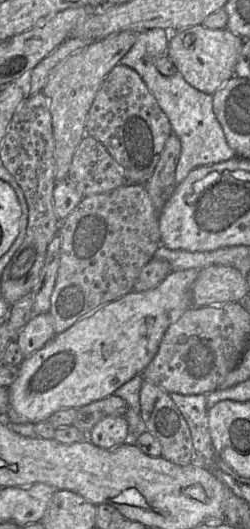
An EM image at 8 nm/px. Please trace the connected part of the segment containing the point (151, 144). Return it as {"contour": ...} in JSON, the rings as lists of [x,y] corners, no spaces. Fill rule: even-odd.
{"contour":[[[118,64],[106,75],[95,95],[87,114],[85,131],[105,146],[120,166],[127,183],[145,185],[153,175],[165,142],[172,133],[172,126],[140,75],[134,69]]]}

